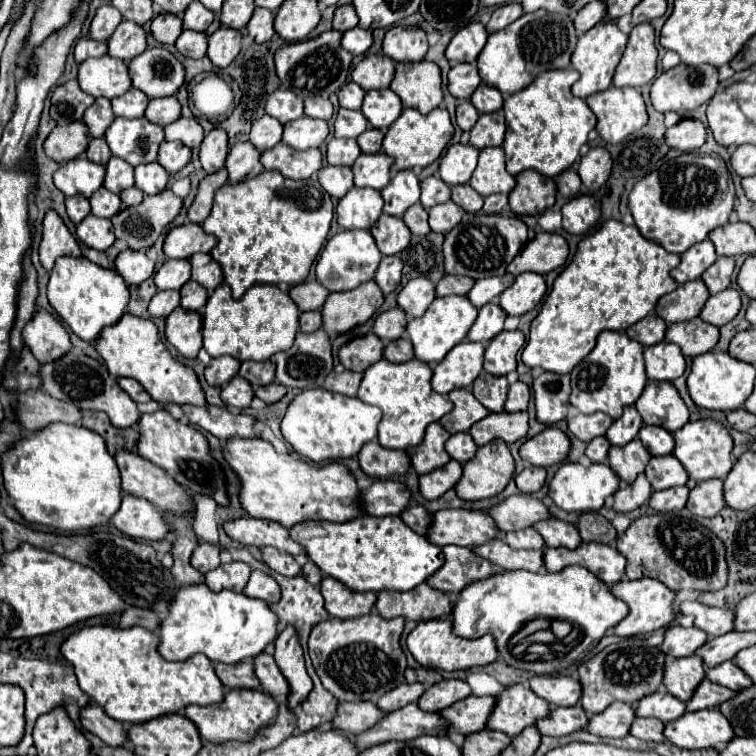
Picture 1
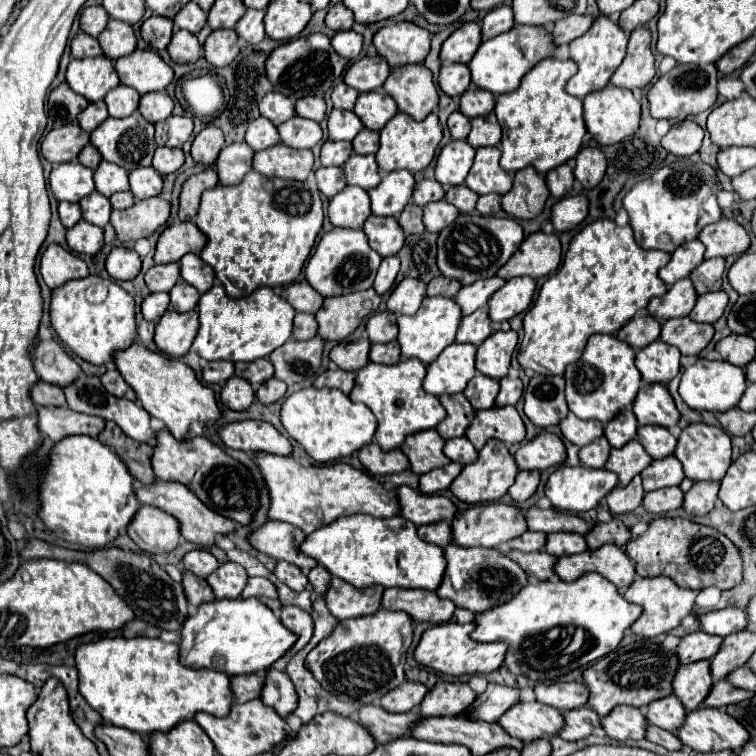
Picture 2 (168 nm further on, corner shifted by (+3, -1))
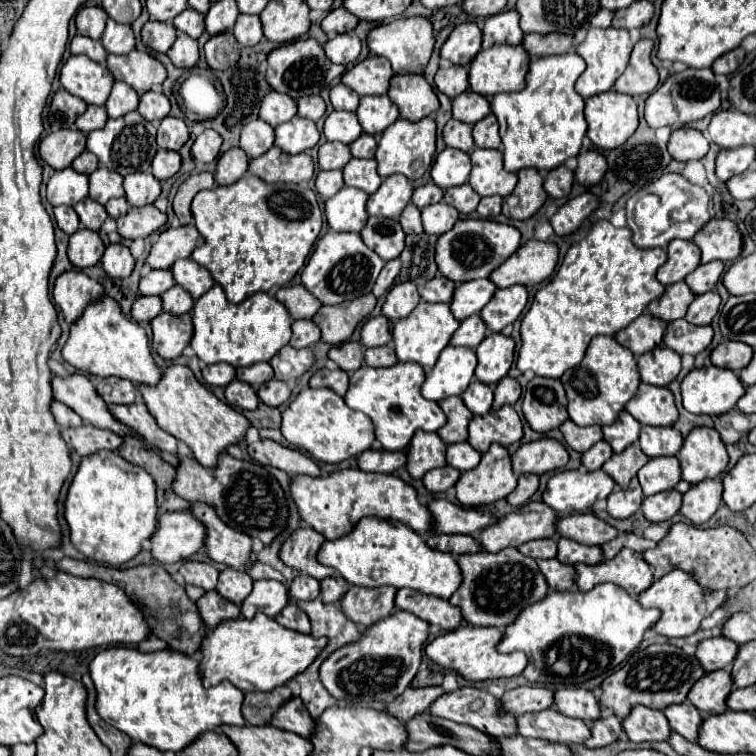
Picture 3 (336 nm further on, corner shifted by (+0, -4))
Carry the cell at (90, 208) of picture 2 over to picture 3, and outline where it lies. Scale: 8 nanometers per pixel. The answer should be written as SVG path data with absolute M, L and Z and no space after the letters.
M82 199L80 203L74 205L74 211L78 213L80 223L82 223L86 229L92 229L92 231L98 231L98 229L102 227L104 219L108 217L106 209L104 209L100 203L92 201L92 199Z

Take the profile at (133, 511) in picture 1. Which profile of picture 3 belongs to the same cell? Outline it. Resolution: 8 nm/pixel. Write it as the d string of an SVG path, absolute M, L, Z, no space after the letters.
M164 513L152 537L152 557L160 563L190 559L204 547L206 527L192 513Z

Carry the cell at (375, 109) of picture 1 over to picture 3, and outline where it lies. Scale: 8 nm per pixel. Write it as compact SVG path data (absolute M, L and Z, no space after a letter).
M386 95L360 97L360 105L356 109L356 115L358 115L362 129L370 135L382 133L388 125L392 125L400 117L398 107Z

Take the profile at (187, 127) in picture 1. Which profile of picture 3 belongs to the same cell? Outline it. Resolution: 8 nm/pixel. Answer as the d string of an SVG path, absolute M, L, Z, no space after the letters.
M166 117L158 127L158 147L178 151L188 141L188 127L182 119Z

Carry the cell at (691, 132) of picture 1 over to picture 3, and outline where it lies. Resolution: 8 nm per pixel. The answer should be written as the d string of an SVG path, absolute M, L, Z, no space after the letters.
M682 127L672 131L668 151L676 161L690 161L690 159L702 159L708 153L708 139L692 127Z

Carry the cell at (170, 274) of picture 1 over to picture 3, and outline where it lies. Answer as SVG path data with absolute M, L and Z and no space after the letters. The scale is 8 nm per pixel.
M148 271L140 279L140 293L142 295L162 295L174 285L172 271Z

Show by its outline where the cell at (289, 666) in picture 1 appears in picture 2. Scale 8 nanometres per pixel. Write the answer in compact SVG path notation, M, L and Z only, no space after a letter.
M289 606L289 608L283 608L281 612L281 622L287 630L291 630L293 634L297 634L297 644L285 654L287 658L291 658L293 654L297 654L311 638L313 634L313 620L307 612L303 612L301 608L295 608L295 606Z

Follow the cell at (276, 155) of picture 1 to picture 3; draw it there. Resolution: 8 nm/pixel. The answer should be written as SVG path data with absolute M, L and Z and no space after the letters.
M272 147L264 155L250 159L248 171L268 183L300 183L312 179L314 161L308 153L288 155L278 147Z

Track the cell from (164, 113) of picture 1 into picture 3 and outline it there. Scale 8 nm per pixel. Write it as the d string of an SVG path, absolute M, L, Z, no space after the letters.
M146 91L140 97L138 103L138 113L148 119L148 121L158 121L164 119L170 113L170 101L164 93L160 91Z

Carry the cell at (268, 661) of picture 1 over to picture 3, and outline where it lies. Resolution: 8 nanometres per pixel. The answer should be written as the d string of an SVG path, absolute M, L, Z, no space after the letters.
M294 697L282 709L278 709L274 719L272 719L272 725L282 729L282 731L302 735L306 739L310 739L314 729L316 729L316 721L308 715L308 711L306 711L304 703L300 701L300 697Z

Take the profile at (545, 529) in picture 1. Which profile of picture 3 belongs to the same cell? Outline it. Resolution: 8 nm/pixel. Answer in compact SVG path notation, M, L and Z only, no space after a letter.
M560 537L558 539L558 557L560 563L566 565L576 565L576 563L586 563L586 565L598 565L604 555L602 555L602 547L590 547L590 545L582 545L574 539L566 539Z

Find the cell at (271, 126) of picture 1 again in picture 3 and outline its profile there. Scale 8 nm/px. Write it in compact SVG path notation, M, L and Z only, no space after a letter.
M254 119L252 123L244 125L240 133L240 147L250 159L264 155L272 145L274 145L274 129L268 123L264 123L262 119Z

